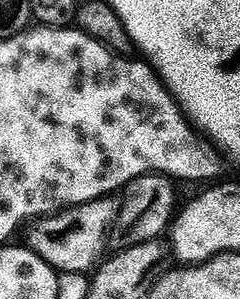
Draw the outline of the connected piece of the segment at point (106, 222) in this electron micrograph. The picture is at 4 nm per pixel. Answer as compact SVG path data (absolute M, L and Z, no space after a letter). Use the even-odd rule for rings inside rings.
M105 197L77 207L67 207L57 215L50 215L37 222L29 230L33 231L28 235L27 246L58 273L91 272L105 258L104 250L108 247L108 239L110 243L121 206L119 198L116 200L116 197ZM92 266L94 267L91 269Z

